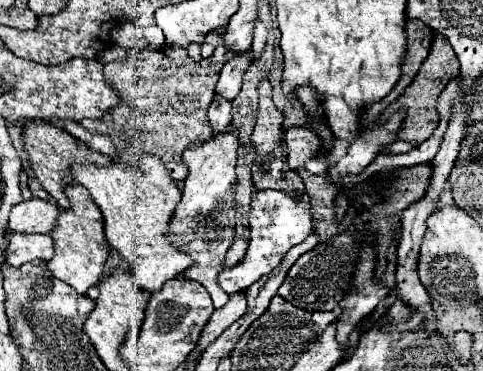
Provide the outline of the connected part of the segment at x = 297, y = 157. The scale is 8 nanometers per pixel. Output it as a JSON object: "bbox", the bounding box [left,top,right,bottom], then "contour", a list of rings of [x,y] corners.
{"bbox":[285,126,321,170],"contour":[[[299,126],[299,128],[289,128],[285,132],[285,146],[287,146],[287,162],[293,170],[301,168],[307,160],[315,158],[317,148],[319,148],[321,140],[319,136],[307,128],[307,126]]]}

